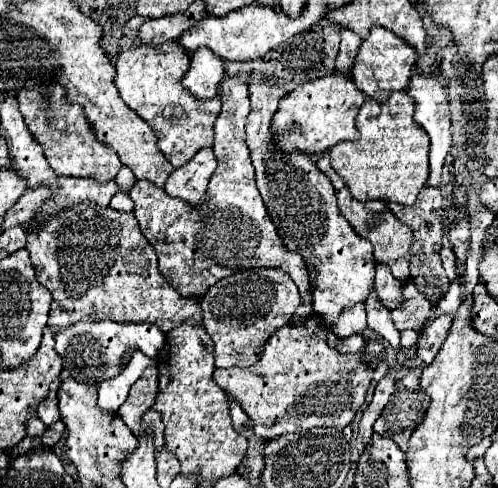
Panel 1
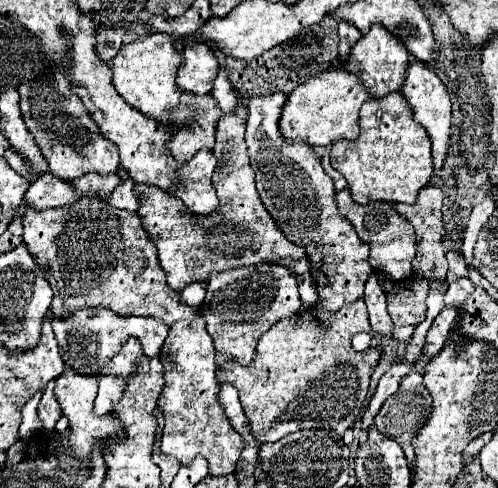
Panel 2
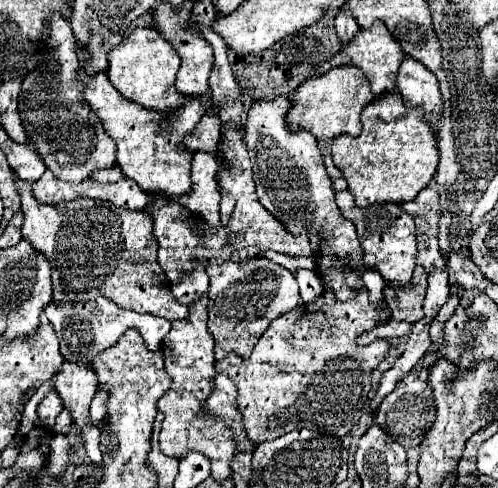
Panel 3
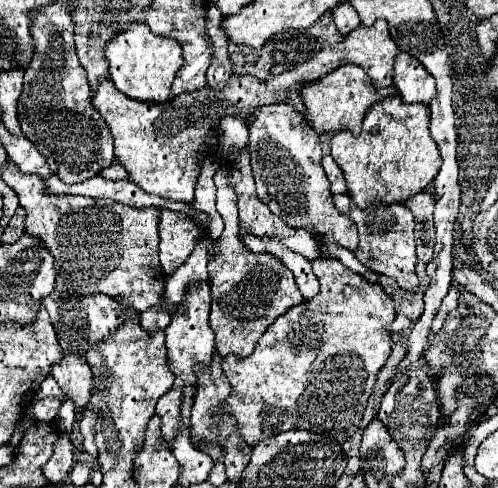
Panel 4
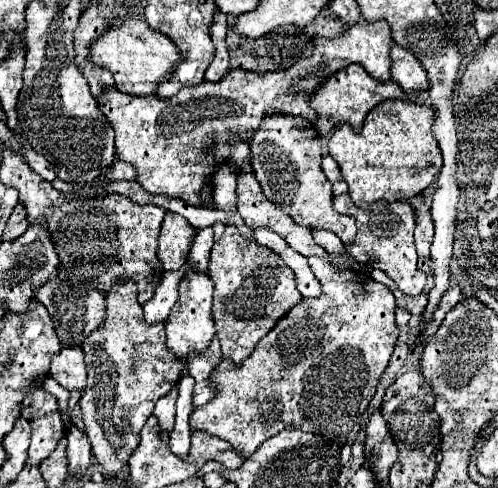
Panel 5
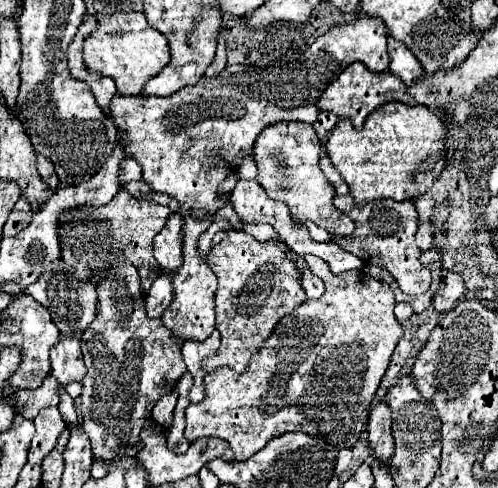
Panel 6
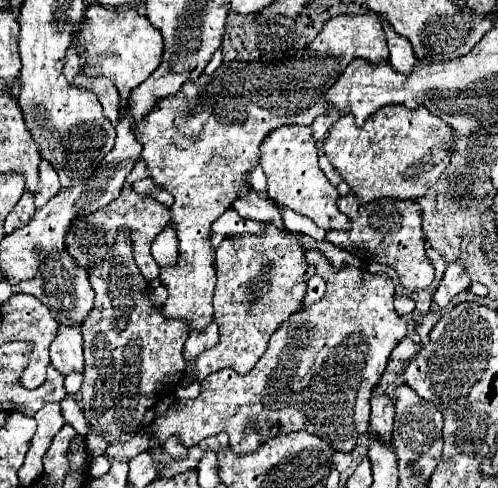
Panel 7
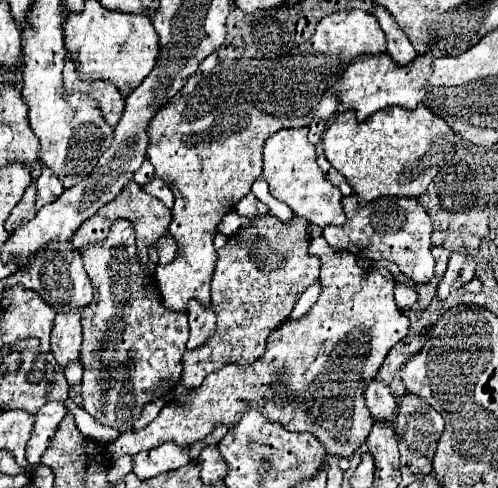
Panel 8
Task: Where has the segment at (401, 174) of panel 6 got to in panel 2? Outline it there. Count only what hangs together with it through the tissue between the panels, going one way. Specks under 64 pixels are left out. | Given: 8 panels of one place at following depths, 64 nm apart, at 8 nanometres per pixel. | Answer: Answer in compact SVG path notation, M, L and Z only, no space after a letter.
M400 92L368 100L360 110L360 136L356 140L334 142L330 162L346 178L356 204L376 200L412 204L420 188L430 184L434 172L432 140L426 128L414 120L414 112Z

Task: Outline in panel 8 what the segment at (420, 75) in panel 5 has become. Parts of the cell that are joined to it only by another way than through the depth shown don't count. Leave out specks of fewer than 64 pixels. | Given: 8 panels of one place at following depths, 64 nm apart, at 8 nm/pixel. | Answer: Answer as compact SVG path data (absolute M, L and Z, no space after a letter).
M374 6L374 16L378 18L378 24L380 28L384 30L386 34L386 42L388 42L388 54L392 56L394 62L398 64L408 64L414 56L416 56L416 50L414 46L410 44L408 36L402 32L402 28L396 24L394 16L388 14L382 6Z

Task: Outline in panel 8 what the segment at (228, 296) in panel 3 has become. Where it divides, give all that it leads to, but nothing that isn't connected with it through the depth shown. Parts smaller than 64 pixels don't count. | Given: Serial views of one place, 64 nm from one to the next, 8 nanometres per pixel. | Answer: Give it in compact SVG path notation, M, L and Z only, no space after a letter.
M266 214L254 218L250 226L230 236L228 244L218 250L218 262L212 276L212 308L218 316L216 330L202 346L184 352L182 386L196 388L210 372L220 370L224 364L234 362L248 366L264 354L268 334L282 324L300 294L318 280L320 260L308 252L312 240L308 224L310 222L300 216L282 222L276 216Z

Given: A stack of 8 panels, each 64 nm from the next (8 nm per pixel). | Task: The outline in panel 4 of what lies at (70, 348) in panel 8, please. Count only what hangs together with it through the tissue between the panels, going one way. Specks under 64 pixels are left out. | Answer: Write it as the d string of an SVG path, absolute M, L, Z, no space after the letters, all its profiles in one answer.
M64 354L60 362L52 364L52 376L68 398L76 402L76 410L84 410L92 390L92 372L86 360L78 354Z

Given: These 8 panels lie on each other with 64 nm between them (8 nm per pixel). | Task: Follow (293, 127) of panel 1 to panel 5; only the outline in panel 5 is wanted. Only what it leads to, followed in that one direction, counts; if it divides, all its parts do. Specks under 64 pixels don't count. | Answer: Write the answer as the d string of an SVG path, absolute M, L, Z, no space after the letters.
M350 64L348 68L336 72L324 86L320 86L312 98L310 98L310 106L316 110L318 116L330 116L336 120L336 124L340 122L348 122L354 130L362 128L362 122L366 118L366 114L378 106L384 100L390 98L400 98L404 102L420 102L422 100L422 92L404 92L400 88L400 84L396 84L394 80L388 82L380 82L376 78L372 78L360 64Z

